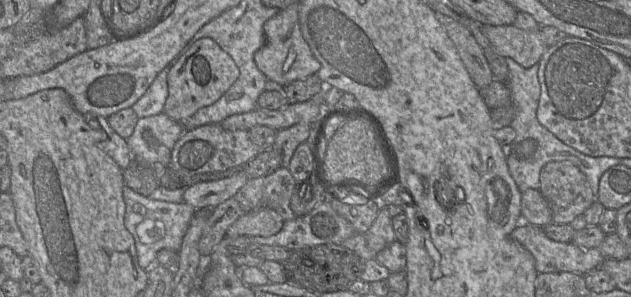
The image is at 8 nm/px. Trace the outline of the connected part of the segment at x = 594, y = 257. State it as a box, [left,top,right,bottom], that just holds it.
[511,222,605,276]

